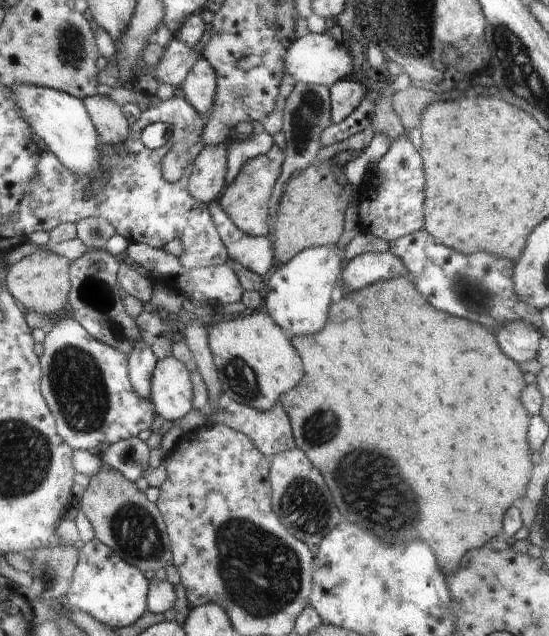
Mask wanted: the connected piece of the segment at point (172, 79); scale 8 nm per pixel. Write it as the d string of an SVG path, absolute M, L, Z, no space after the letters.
M175 35L166 49L163 60L154 72L163 84L179 87L189 69L194 66L199 57L203 57L203 54L195 54L193 47L183 44Z

